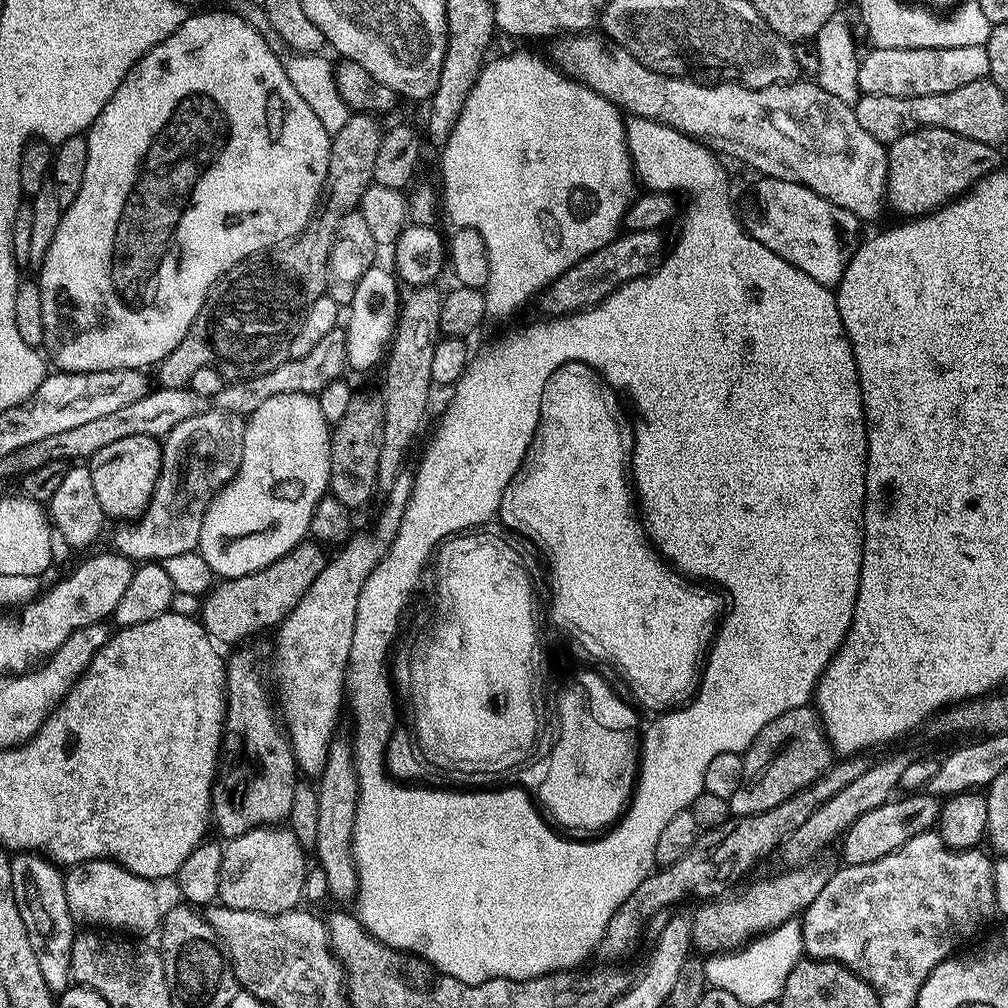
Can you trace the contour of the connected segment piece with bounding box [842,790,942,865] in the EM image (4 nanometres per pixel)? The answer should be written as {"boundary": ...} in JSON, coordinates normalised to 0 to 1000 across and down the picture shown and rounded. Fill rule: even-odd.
{"boundary":[[[918,784],[908,788],[897,788],[892,792],[894,794],[885,792],[869,803],[855,808],[840,821],[835,829],[838,858],[867,855],[879,847],[890,845],[896,837],[903,835],[903,831],[926,824],[930,820],[935,801],[932,789],[925,789],[923,785]]]}

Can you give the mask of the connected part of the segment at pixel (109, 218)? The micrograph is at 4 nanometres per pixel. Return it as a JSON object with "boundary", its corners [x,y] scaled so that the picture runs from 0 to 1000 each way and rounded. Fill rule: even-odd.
{"boundary":[[[226,10],[226,12],[198,12],[195,16],[194,13],[188,14],[181,22],[181,26],[177,26],[177,30],[173,34],[169,34],[169,38],[165,38],[165,42],[157,42],[157,46],[153,46],[153,50],[145,53],[131,66],[129,73],[125,73],[125,77],[121,77],[121,85],[117,85],[117,89],[113,89],[113,97],[109,97],[109,101],[105,101],[99,118],[93,120],[85,134],[87,136],[87,156],[85,157],[85,174],[81,176],[81,188],[77,188],[77,196],[73,196],[71,203],[63,207],[58,220],[58,230],[54,232],[54,240],[50,240],[44,258],[38,263],[38,270],[40,270],[38,281],[42,292],[43,344],[48,345],[49,350],[47,349],[47,352],[50,357],[50,352],[52,352],[52,357],[56,360],[55,364],[64,369],[108,369],[114,365],[147,367],[150,366],[150,361],[152,364],[158,362],[160,357],[164,357],[177,343],[177,339],[181,339],[181,335],[185,335],[185,327],[188,327],[192,315],[196,315],[196,308],[200,308],[207,290],[214,285],[216,279],[229,266],[236,264],[236,260],[253,254],[255,250],[264,250],[267,246],[273,246],[276,242],[291,238],[306,223],[310,215],[310,209],[313,208],[314,200],[317,199],[317,191],[321,188],[323,173],[327,165],[327,145],[329,144],[329,135],[319,125],[318,118],[312,113],[311,109],[308,109],[308,105],[304,103],[303,98],[292,89],[292,84],[288,81],[288,77],[285,76],[282,68],[281,59],[269,52],[268,47],[264,46],[264,42],[261,41],[260,34],[256,34],[256,30],[252,30],[252,26],[248,26],[230,10]]]}

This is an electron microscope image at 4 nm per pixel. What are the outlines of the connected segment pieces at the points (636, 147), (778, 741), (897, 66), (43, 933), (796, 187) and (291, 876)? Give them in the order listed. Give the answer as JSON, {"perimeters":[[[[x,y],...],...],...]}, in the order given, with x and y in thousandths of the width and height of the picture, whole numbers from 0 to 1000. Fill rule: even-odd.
{"perimeters":[[[[636,115],[624,116],[620,120],[623,150],[627,154],[628,168],[634,180],[644,189],[690,190],[689,202],[693,206],[710,206],[714,198],[726,198],[722,188],[722,175],[715,156],[705,147],[691,139],[685,138],[675,130],[669,129],[652,119],[639,118]]],[[[806,700],[772,708],[772,712],[757,722],[752,732],[748,732],[737,751],[736,780],[728,784],[722,794],[722,805],[726,810],[743,810],[768,804],[772,796],[780,796],[788,788],[809,778],[810,773],[827,757],[827,747],[821,731],[815,725],[815,715]]],[[[946,46],[927,50],[879,50],[866,47],[852,57],[851,85],[859,95],[918,95],[938,93],[961,81],[981,78],[982,57],[976,46]]],[[[16,845],[11,855],[14,895],[18,895],[18,907],[22,907],[22,915],[26,915],[26,927],[30,927],[30,938],[34,938],[34,950],[38,950],[42,971],[53,986],[64,984],[72,975],[69,942],[76,927],[69,899],[65,899],[64,866],[51,852],[34,845]]],[[[765,177],[751,180],[738,202],[738,210],[736,206],[738,227],[750,241],[760,244],[760,248],[768,248],[772,256],[804,272],[808,280],[822,284],[832,282],[855,238],[853,215],[808,192],[799,183]]],[[[263,819],[253,821],[239,829],[231,829],[221,838],[220,867],[216,871],[216,893],[232,903],[252,903],[260,907],[274,909],[278,905],[288,905],[295,900],[302,876],[308,873],[304,843],[292,831],[290,822],[285,819]]]]}

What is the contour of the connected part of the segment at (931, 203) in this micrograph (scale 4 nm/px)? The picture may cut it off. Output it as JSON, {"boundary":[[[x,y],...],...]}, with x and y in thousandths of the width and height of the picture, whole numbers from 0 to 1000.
{"boundary":[[[912,127],[880,144],[881,176],[879,177],[879,202],[893,216],[920,214],[922,210],[955,194],[964,184],[993,166],[993,148],[986,143],[966,141],[954,137],[946,129]]]}

